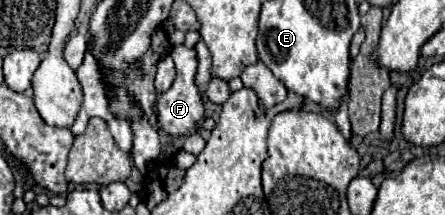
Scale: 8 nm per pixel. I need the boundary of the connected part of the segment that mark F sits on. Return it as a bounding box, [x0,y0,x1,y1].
[158,45,204,139]

